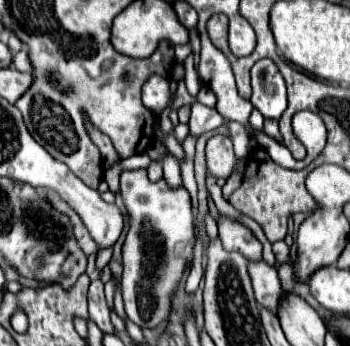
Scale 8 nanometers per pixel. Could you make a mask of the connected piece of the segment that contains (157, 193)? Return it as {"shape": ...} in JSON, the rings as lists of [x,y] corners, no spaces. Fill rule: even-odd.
{"shape":[[[122,170],[120,192],[130,216],[130,230],[122,248],[122,296],[126,314],[136,324],[164,324],[170,308],[170,294],[182,278],[186,262],[194,258],[190,196],[186,188],[172,190],[164,180],[150,182],[142,170]]]}

